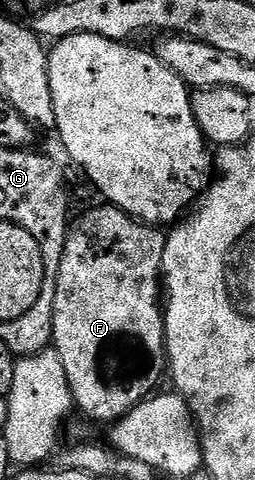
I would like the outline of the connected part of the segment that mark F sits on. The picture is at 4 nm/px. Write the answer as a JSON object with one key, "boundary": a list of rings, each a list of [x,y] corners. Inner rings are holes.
{"boundary":[[[110,205],[91,207],[79,220],[72,222],[67,228],[67,240],[63,246],[63,256],[57,277],[57,289],[53,297],[53,317],[51,318],[51,341],[53,350],[61,357],[65,377],[71,390],[72,404],[87,419],[96,419],[99,423],[114,424],[116,419],[128,415],[137,404],[143,402],[156,390],[159,378],[165,375],[165,315],[161,310],[161,268],[163,266],[163,250],[167,244],[166,238],[158,235],[154,226],[141,223],[127,215],[121,209]]]}

